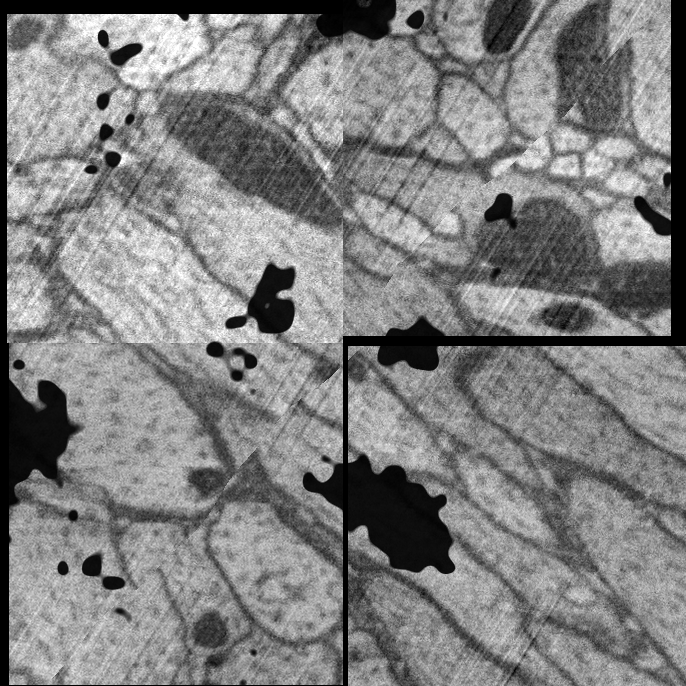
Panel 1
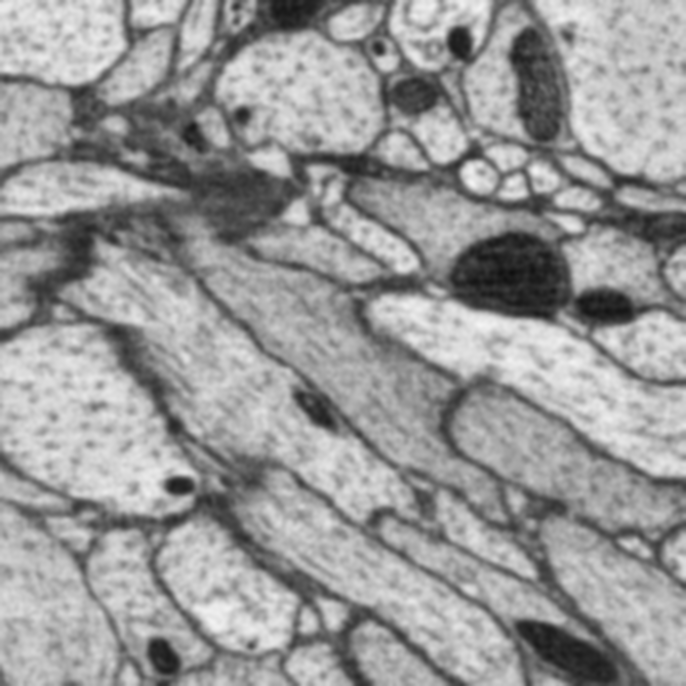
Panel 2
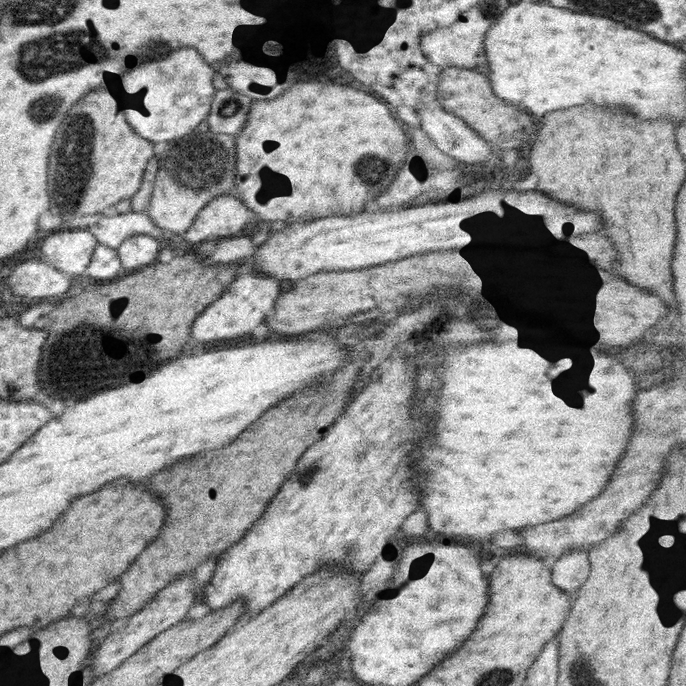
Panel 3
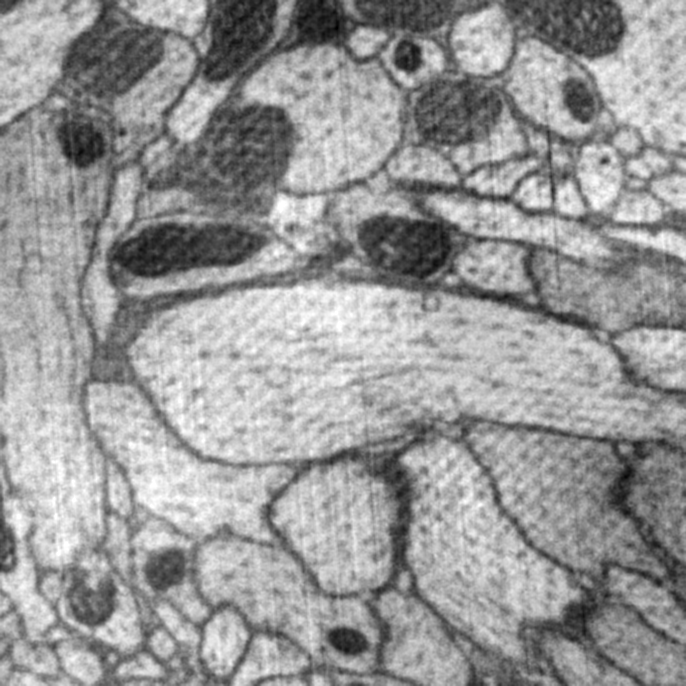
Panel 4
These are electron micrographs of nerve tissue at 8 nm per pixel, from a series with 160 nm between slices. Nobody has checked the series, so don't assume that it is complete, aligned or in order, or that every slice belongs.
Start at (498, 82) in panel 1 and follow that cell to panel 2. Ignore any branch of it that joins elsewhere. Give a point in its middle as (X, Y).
(450, 81)

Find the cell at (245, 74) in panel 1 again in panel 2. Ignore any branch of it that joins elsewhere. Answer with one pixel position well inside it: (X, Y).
(149, 65)

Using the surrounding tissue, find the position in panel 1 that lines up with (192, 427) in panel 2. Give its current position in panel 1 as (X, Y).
(237, 421)

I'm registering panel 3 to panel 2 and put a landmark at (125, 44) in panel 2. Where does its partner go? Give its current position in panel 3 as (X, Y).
(473, 74)

